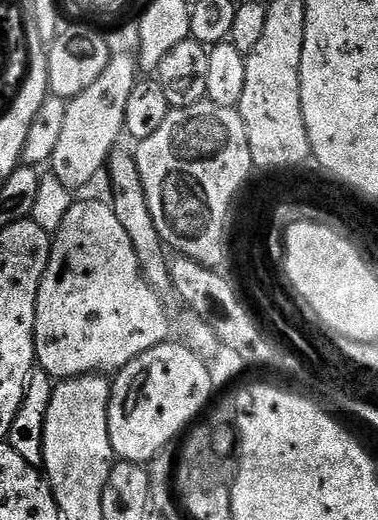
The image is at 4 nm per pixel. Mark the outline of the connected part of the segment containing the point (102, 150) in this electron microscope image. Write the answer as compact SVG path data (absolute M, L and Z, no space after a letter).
M116 53L105 72L97 76L97 80L93 80L93 84L89 84L81 96L68 101L65 125L49 163L50 173L55 174L57 180L65 184L65 188L79 192L82 186L89 185L98 174L104 173L107 159L124 137L125 108L128 107L129 95L140 78L141 71L136 59L132 55L130 58L127 54Z

